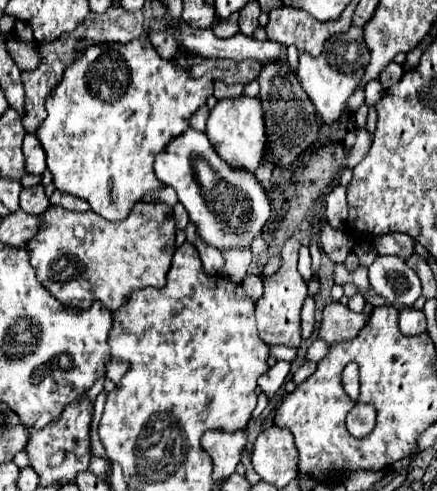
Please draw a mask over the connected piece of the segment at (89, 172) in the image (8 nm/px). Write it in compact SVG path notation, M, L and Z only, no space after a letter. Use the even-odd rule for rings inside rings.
M141 35L127 45L101 43L77 51L73 63L63 71L61 81L53 87L45 103L47 117L35 131L47 153L47 169L53 175L55 187L85 199L97 215L103 215L109 221L125 219L133 203L141 201L145 193L165 187L153 171L153 159L165 151L169 141L187 131L191 115L205 105L211 93L213 79L209 79L209 75L191 79L173 61L161 59L147 35Z

